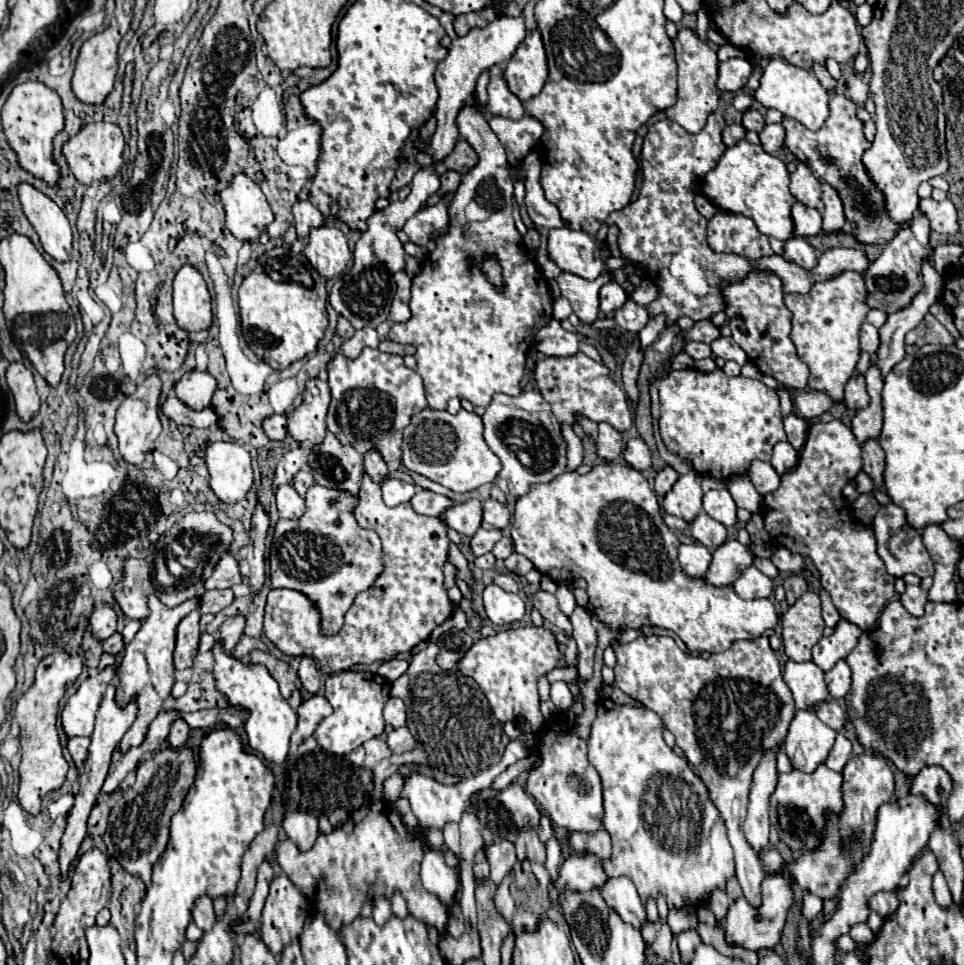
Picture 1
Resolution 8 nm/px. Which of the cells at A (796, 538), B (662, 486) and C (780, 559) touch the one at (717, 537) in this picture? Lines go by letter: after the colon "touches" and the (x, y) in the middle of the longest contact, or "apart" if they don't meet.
A: apart
B: apart
C: apart

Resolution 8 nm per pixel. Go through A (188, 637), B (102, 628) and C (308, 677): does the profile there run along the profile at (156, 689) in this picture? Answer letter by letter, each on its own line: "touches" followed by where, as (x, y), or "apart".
A: touches (175, 636)
B: apart
C: apart

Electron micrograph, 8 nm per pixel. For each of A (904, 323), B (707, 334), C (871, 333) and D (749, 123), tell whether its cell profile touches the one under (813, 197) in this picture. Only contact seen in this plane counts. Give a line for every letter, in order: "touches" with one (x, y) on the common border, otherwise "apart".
A: apart
B: apart
C: apart
D: apart

